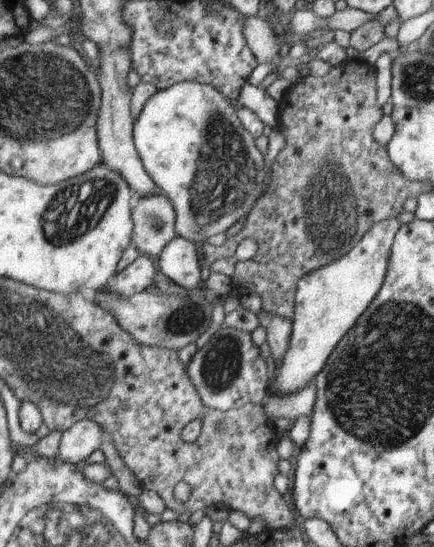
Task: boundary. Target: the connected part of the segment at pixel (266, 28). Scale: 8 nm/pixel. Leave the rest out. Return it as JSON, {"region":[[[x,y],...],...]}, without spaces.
{"region":[[[255,16],[246,18],[243,20],[243,35],[256,62],[270,63],[278,58],[280,36],[268,21]]]}

